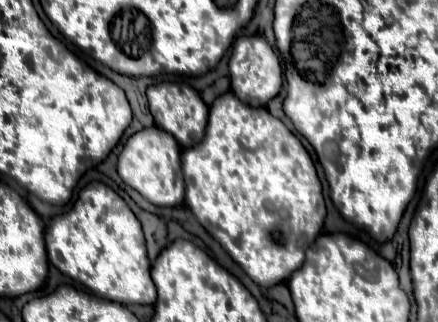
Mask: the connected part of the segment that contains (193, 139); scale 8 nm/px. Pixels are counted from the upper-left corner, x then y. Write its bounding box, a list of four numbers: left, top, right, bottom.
[147,80,209,148]

